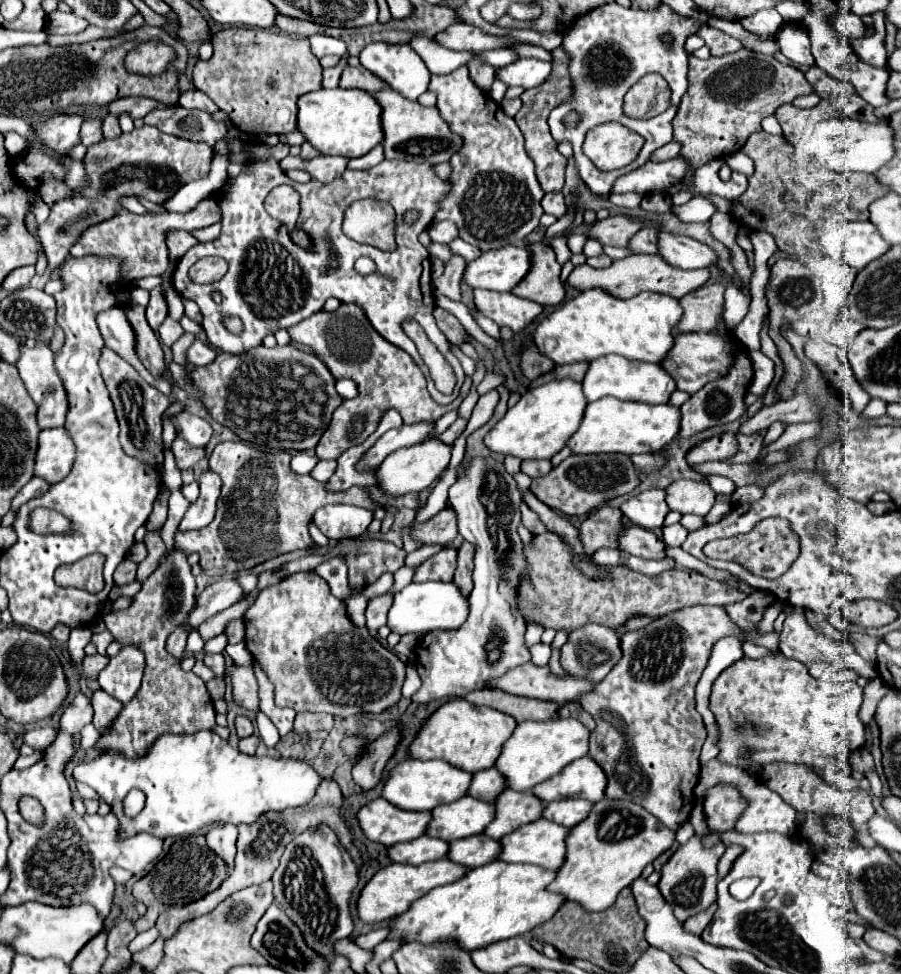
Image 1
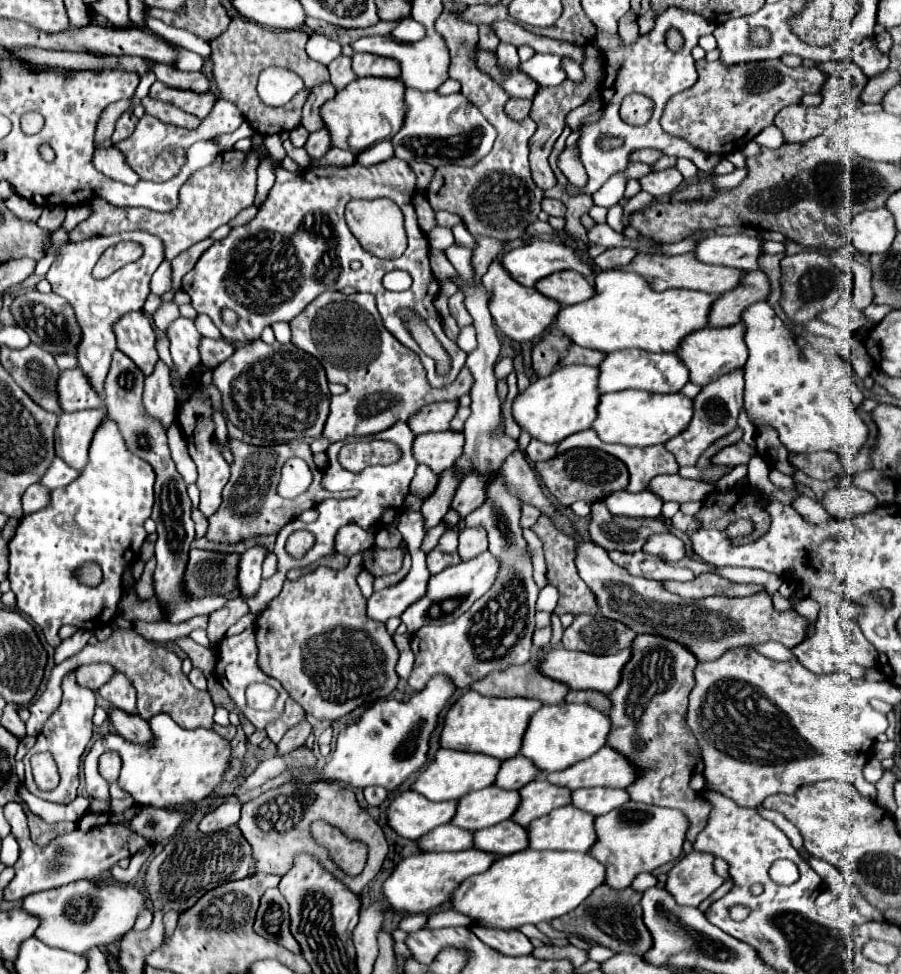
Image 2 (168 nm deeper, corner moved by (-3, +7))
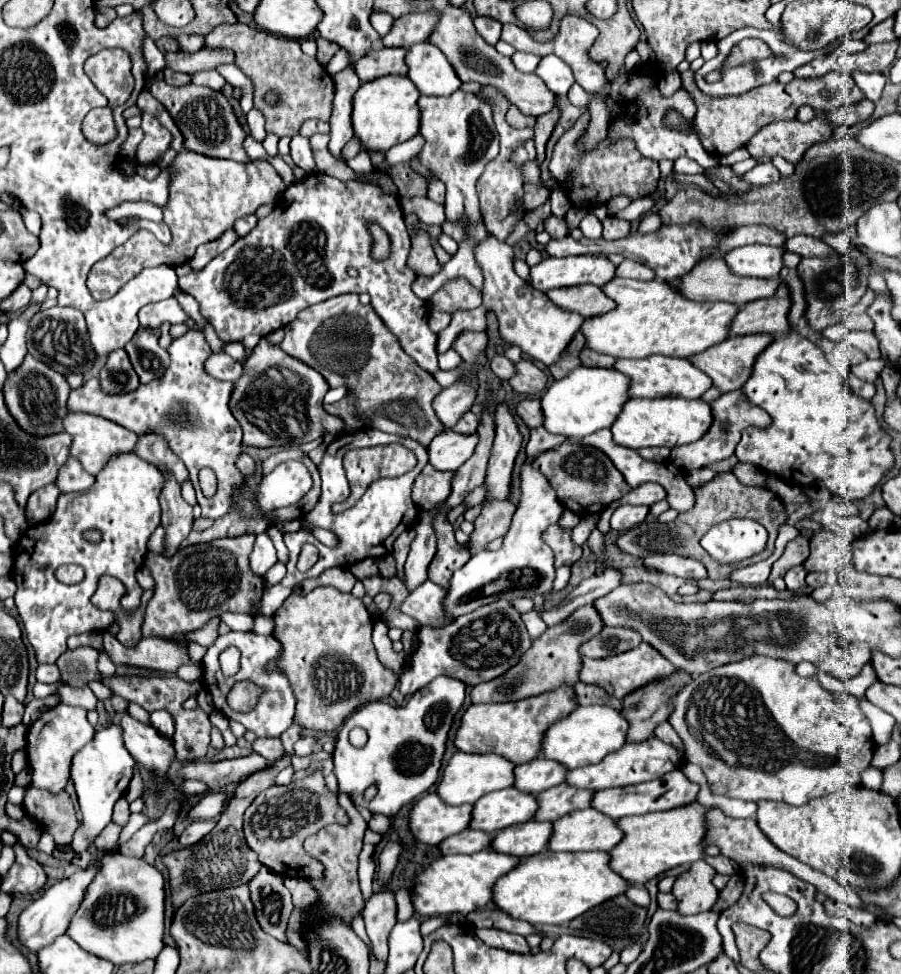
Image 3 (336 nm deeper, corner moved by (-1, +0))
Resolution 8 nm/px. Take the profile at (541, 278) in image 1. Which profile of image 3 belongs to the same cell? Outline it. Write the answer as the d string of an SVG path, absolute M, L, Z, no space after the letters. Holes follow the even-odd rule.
M597 285L559 287L559 289L551 289L547 295L557 307L575 311L585 319L607 313L615 307L615 303L609 297L605 297L605 293Z

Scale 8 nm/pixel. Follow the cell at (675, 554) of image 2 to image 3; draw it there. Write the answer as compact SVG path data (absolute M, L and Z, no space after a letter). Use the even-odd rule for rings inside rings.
M673 553L647 557L643 561L643 565L649 569L655 569L655 571L661 571L661 573L671 573L671 575L683 577L683 579L705 579L707 577L707 571L699 561L681 557L681 555L673 555Z

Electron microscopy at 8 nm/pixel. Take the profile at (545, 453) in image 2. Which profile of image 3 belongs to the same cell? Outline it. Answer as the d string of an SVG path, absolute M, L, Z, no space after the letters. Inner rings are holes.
M537 427L531 431L531 439L527 443L527 457L535 459L545 451L555 449L557 445L563 445L563 441L565 441L563 435L553 435L553 433L545 431L543 427Z

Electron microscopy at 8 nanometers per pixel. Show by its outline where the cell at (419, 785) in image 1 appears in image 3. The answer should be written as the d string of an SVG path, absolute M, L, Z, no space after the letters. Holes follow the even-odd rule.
M457 751L447 767L443 769L441 775L441 783L437 785L437 795L441 797L441 801L449 803L449 805L463 805L463 803L475 803L479 797L491 793L491 791L499 791L505 787L513 785L513 763L509 763L505 757L499 755L469 755L469 753L461 753Z

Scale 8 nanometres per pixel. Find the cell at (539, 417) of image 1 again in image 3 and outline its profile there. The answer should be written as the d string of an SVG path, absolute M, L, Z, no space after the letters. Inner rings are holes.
M577 367L567 377L555 381L541 395L541 415L543 427L553 435L563 435L567 439L583 439L603 427L611 427L623 403L627 401L627 377L617 373L615 369L589 369Z

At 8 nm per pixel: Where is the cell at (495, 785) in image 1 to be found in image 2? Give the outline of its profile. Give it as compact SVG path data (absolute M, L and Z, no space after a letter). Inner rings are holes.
M517 754L515 758L509 758L501 764L495 784L529 784L539 774L541 770L529 758L525 758L523 754Z

